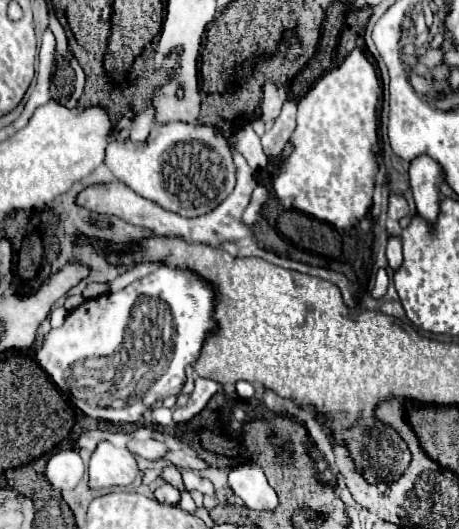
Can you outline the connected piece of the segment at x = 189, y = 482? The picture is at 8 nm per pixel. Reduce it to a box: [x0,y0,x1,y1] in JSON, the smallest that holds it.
[183,471,213,495]

